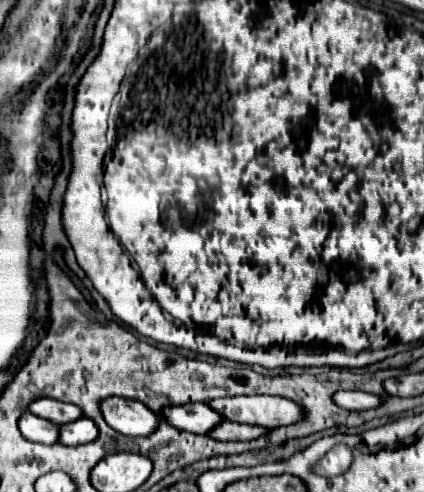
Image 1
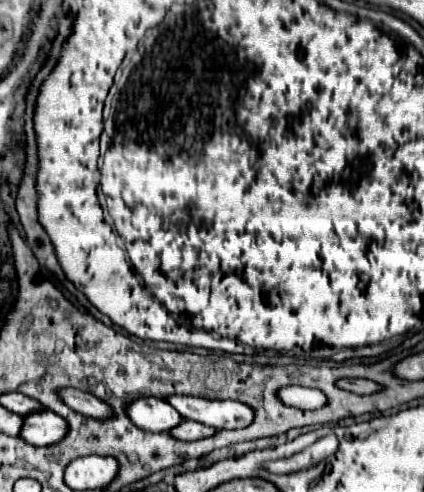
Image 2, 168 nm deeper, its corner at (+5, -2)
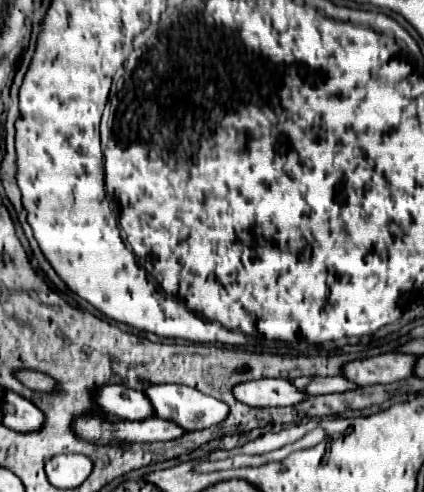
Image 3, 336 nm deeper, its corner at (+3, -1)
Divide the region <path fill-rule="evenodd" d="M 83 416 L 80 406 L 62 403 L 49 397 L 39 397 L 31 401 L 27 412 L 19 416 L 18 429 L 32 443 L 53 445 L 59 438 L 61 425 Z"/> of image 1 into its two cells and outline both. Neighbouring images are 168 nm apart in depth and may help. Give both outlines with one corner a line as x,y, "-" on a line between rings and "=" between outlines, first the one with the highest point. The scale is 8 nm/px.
39,397
39,399
31,401
27,407
27,412
59,426
84,416
80,412
80,406
62,403
62,401
56,401
56,399
49,397
=
31,412
19,416
18,429
25,439
32,443
53,445
59,438
59,425
36,417

